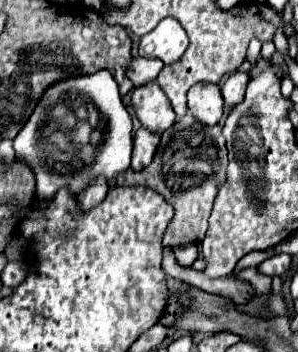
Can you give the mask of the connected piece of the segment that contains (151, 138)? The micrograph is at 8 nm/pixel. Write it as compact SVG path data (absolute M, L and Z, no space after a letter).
M139 128L135 132L135 146L133 146L133 160L131 160L131 168L135 172L141 172L143 168L147 168L147 164L151 164L155 150L159 146L159 134L151 132L147 128Z

